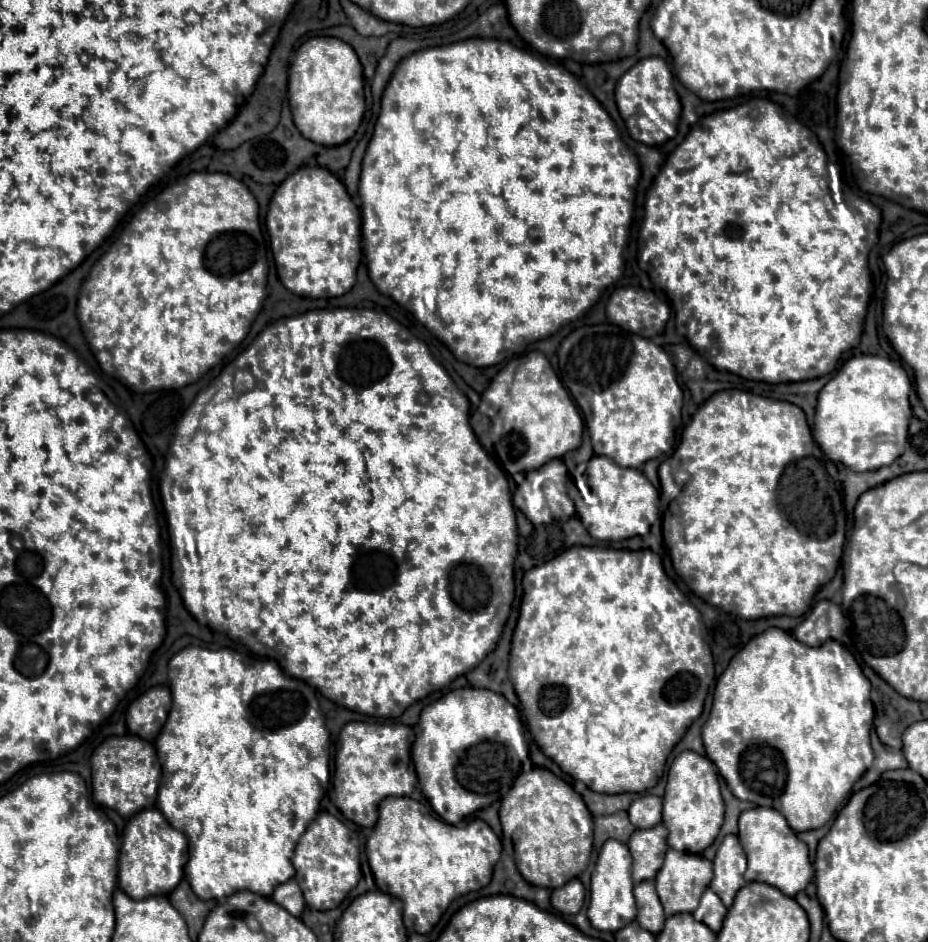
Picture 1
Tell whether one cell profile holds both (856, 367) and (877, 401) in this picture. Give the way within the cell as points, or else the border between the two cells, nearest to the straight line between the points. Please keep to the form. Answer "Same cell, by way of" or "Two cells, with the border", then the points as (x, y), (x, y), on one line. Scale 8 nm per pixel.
Same cell, by way of (852, 385), (845, 388), (858, 401)

